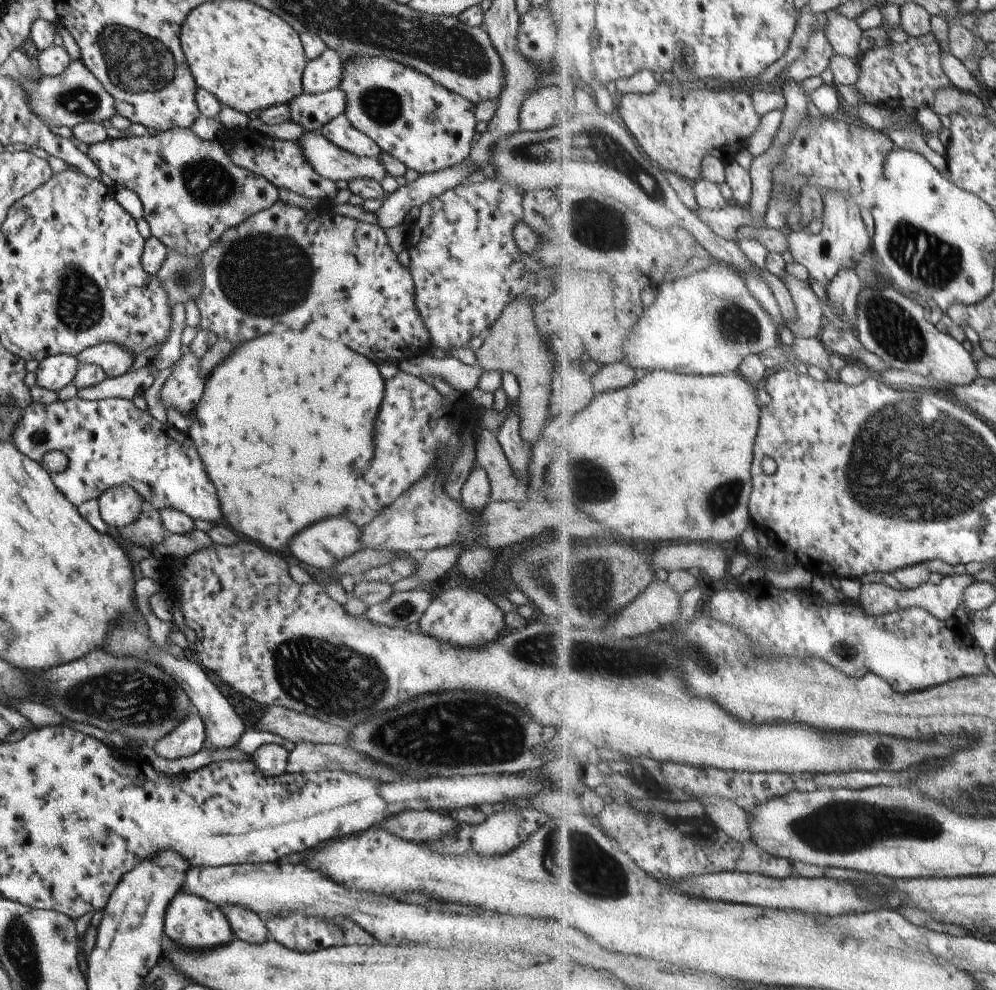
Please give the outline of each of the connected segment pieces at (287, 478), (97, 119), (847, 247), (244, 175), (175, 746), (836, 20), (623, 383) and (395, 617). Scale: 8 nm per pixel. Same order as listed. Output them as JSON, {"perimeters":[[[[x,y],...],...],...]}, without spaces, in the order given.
{"perimeters":[[[[275,324],[271,328],[271,332],[237,344],[233,352],[212,369],[203,384],[203,394],[201,394],[201,400],[199,400],[193,420],[191,420],[189,438],[195,444],[195,450],[205,466],[207,478],[211,480],[217,490],[216,496],[219,498],[219,508],[221,508],[223,520],[237,534],[251,538],[253,542],[257,542],[269,550],[281,550],[287,544],[285,540],[289,540],[295,532],[299,532],[307,524],[313,524],[315,520],[327,519],[329,506],[337,508],[335,506],[337,500],[329,500],[327,496],[329,494],[335,496],[337,486],[341,488],[343,480],[347,480],[345,484],[351,486],[353,484],[351,480],[359,478],[359,462],[371,462],[371,458],[373,458],[373,422],[375,422],[379,404],[383,400],[384,379],[379,374],[377,364],[371,363],[367,358],[351,351],[337,340],[331,341],[317,334],[305,334],[305,332],[301,332],[295,340],[285,338],[283,324]]],[[[69,60],[60,74],[56,76],[39,76],[38,80],[26,81],[17,76],[26,88],[27,102],[31,113],[43,125],[75,128],[77,124],[93,122],[99,124],[111,119],[116,113],[113,108],[113,98],[105,92],[103,86],[87,71],[81,60]]],[[[825,194],[823,197],[824,214],[823,228],[818,235],[813,235],[807,229],[792,232],[788,237],[790,245],[789,258],[800,263],[810,273],[810,278],[820,283],[826,291],[833,280],[843,272],[843,269],[854,269],[859,266],[863,254],[872,246],[871,236],[861,218],[861,210],[853,200],[845,200],[838,194]]],[[[173,128],[167,131],[159,131],[158,134],[153,134],[153,136],[132,135],[127,138],[115,138],[115,140],[106,139],[101,143],[89,145],[86,156],[91,160],[94,167],[105,174],[105,176],[109,176],[114,185],[131,190],[137,195],[143,210],[142,219],[149,226],[151,236],[159,240],[166,249],[179,252],[179,254],[185,254],[185,256],[202,254],[211,244],[214,244],[223,235],[223,232],[226,232],[229,228],[238,226],[243,220],[246,220],[249,216],[253,216],[255,212],[270,208],[271,204],[275,204],[278,200],[278,190],[269,184],[265,178],[255,176],[255,174],[251,174],[251,172],[245,172],[243,168],[237,168],[235,164],[231,164],[231,160],[227,160],[227,154],[221,150],[221,146],[219,146],[216,140],[201,140],[201,138],[197,138],[190,129]]],[[[190,709],[185,720],[181,720],[166,736],[159,738],[152,749],[157,756],[173,760],[195,754],[203,748],[203,740],[203,718],[194,709]]],[[[839,12],[828,13],[826,37],[832,45],[834,55],[847,56],[856,62],[860,61],[865,53],[859,46],[863,32],[856,20],[849,20]]],[[[625,361],[609,365],[600,365],[598,371],[592,374],[595,393],[620,390],[632,386],[640,377]]],[[[423,590],[394,592],[384,602],[369,605],[363,616],[379,626],[405,629],[412,622],[419,621],[430,603],[431,596]]]]}

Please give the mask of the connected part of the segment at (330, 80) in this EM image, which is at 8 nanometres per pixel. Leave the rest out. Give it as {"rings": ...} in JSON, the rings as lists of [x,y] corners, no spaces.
{"rings":[[[329,48],[306,62],[301,74],[301,94],[311,95],[338,88],[343,76],[342,64],[337,52]]]}

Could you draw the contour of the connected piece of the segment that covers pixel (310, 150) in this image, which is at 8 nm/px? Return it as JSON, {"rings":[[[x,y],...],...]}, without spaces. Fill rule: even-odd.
{"rings":[[[319,130],[303,133],[296,142],[307,164],[318,176],[330,182],[341,180],[349,183],[351,180],[367,178],[381,184],[381,180],[387,176],[378,159],[357,157],[343,151],[328,142]]]}

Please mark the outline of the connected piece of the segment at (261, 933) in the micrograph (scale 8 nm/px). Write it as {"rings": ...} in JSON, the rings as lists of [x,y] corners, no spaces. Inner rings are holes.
{"rings":[[[221,906],[220,910],[238,940],[259,946],[263,944],[265,936],[269,936],[265,925],[253,912],[241,906]]]}

